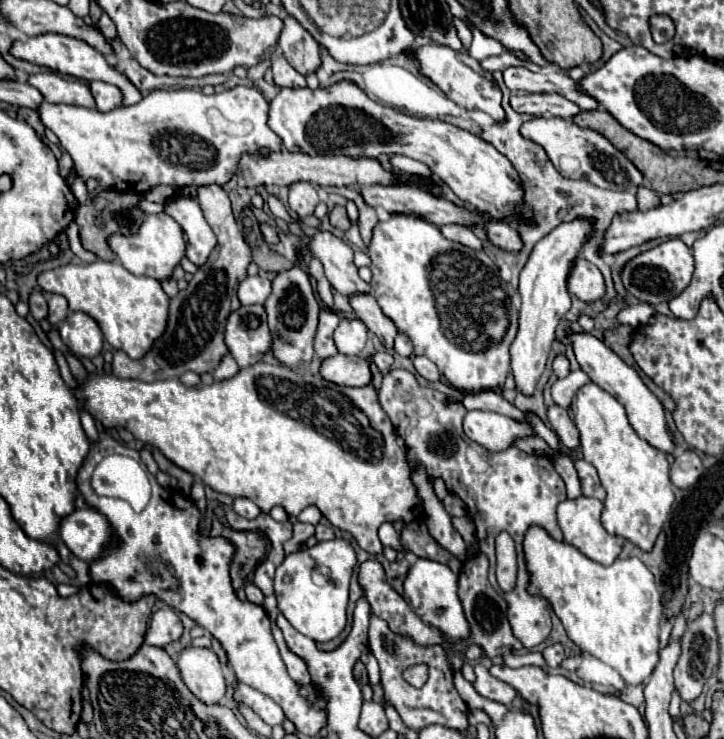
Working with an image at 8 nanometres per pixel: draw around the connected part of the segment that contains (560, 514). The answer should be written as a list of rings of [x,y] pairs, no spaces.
[[[579,496],[575,500],[567,498],[565,502],[561,502],[557,506],[557,522],[559,522],[559,528],[561,528],[567,544],[581,550],[587,558],[609,566],[621,554],[625,538],[617,538],[615,534],[609,534],[601,526],[601,510],[603,510],[603,502],[597,498],[589,498],[589,496]]]

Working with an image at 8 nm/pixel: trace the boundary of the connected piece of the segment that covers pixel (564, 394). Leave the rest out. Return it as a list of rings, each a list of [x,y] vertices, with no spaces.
[[[575,370],[575,372],[569,372],[569,376],[565,378],[559,378],[553,386],[551,386],[551,396],[553,396],[553,402],[555,404],[561,404],[561,408],[569,408],[573,398],[575,398],[575,392],[583,386],[591,382],[589,376],[583,372],[583,370]]]

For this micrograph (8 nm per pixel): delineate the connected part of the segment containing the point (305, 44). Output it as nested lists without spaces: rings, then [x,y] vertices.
[[[293,16],[283,18],[279,48],[283,50],[287,62],[301,74],[315,72],[321,66],[319,44]]]

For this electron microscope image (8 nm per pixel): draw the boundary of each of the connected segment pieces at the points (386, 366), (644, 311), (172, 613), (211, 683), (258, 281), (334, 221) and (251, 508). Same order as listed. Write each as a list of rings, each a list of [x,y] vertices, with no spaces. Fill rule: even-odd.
[[[375,352],[375,354],[371,356],[371,362],[375,362],[375,364],[377,364],[377,368],[385,374],[385,372],[389,372],[389,370],[391,370],[393,356],[391,356],[389,352]]]
[[[645,302],[627,306],[627,308],[621,310],[619,316],[617,316],[617,320],[619,320],[621,324],[629,324],[629,326],[633,326],[633,328],[643,326],[645,322],[653,322],[653,318],[655,318],[655,310],[651,308],[651,304],[645,304]]]
[[[169,606],[157,610],[151,616],[149,630],[145,634],[145,644],[149,646],[165,646],[175,640],[179,640],[183,634],[183,622],[181,614]]]
[[[187,646],[177,660],[179,674],[187,688],[205,704],[217,704],[225,694],[225,678],[219,658],[209,648]]]
[[[249,276],[239,284],[239,300],[243,306],[247,304],[263,304],[271,294],[271,282],[261,276]]]
[[[335,206],[335,208],[331,210],[329,218],[331,218],[331,226],[335,226],[335,228],[339,228],[339,230],[343,230],[343,232],[347,232],[347,230],[351,228],[351,220],[349,220],[349,216],[347,216],[345,206]]]
[[[235,498],[235,504],[233,504],[233,510],[243,516],[243,518],[255,518],[261,510],[257,508],[255,502],[247,500],[247,498]]]

